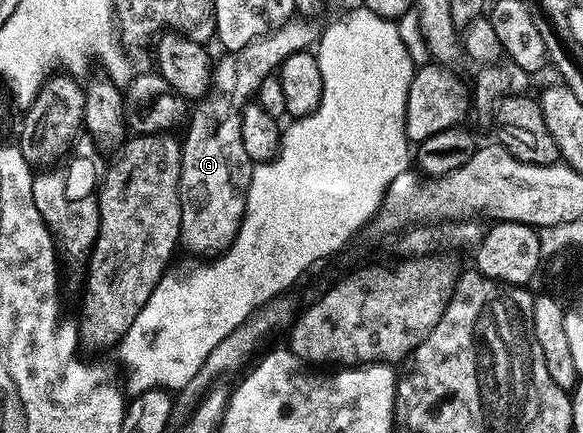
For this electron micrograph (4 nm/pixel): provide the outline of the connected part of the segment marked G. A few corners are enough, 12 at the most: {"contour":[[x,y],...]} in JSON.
{"contour":[[290,18],[222,55],[181,144],[179,244],[232,244],[253,173],[242,109],[314,47]]}

